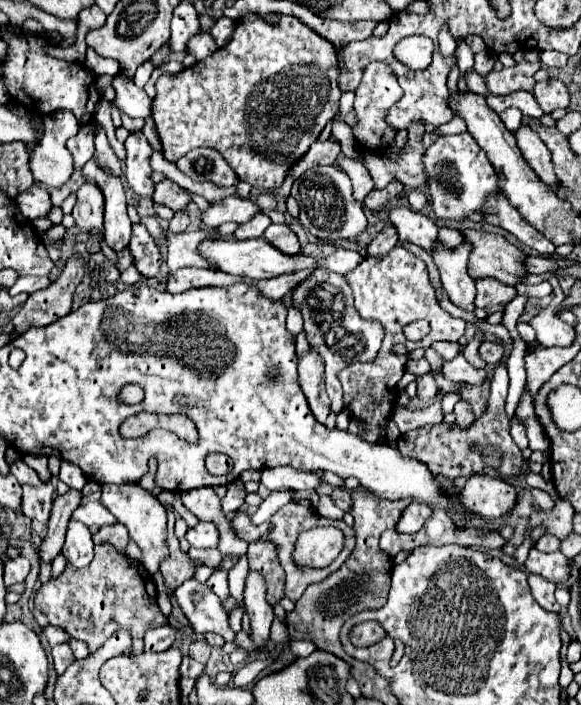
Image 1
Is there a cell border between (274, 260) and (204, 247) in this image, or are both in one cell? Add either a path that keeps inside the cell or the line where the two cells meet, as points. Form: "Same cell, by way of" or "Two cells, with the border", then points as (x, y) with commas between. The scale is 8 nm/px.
Same cell, by way of (272, 262)

